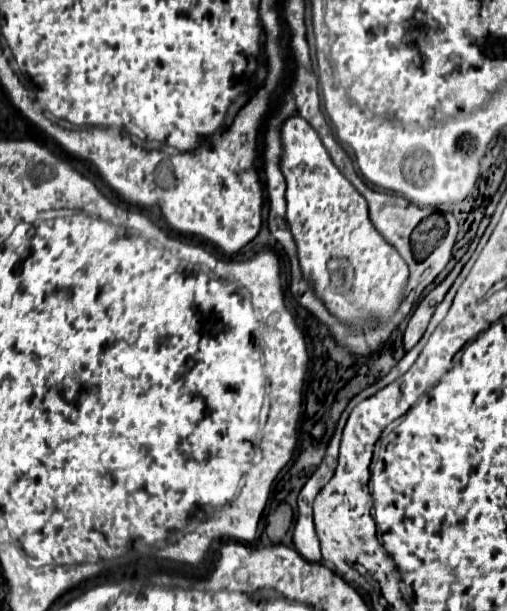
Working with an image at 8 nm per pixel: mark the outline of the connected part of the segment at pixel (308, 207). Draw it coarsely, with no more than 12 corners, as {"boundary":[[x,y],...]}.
{"boundary":[[283,124],[303,276],[349,326],[387,320],[409,268],[313,126]]}

